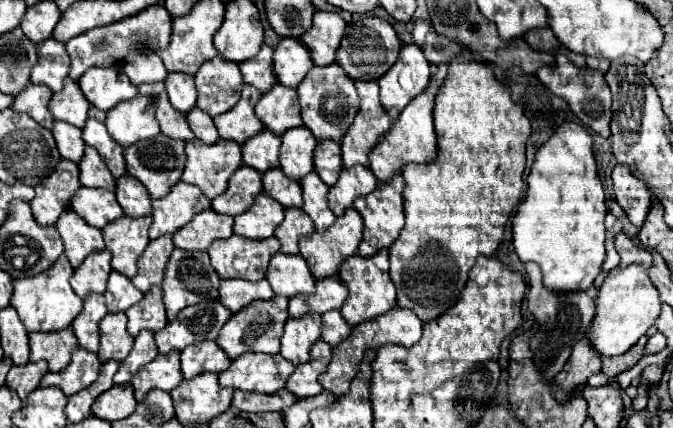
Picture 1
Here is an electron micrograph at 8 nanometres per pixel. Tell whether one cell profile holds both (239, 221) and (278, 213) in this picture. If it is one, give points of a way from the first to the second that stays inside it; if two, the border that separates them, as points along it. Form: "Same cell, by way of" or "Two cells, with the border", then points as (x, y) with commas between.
Same cell, by way of (258, 221)

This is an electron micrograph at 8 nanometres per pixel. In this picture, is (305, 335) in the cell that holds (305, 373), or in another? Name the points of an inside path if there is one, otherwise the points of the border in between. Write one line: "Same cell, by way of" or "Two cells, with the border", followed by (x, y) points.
Two cells, with the border (295, 367), (300, 366), (300, 364), (307, 364), (311, 360), (311, 349), (314, 347), (315, 343), (319, 339), (321, 339)

